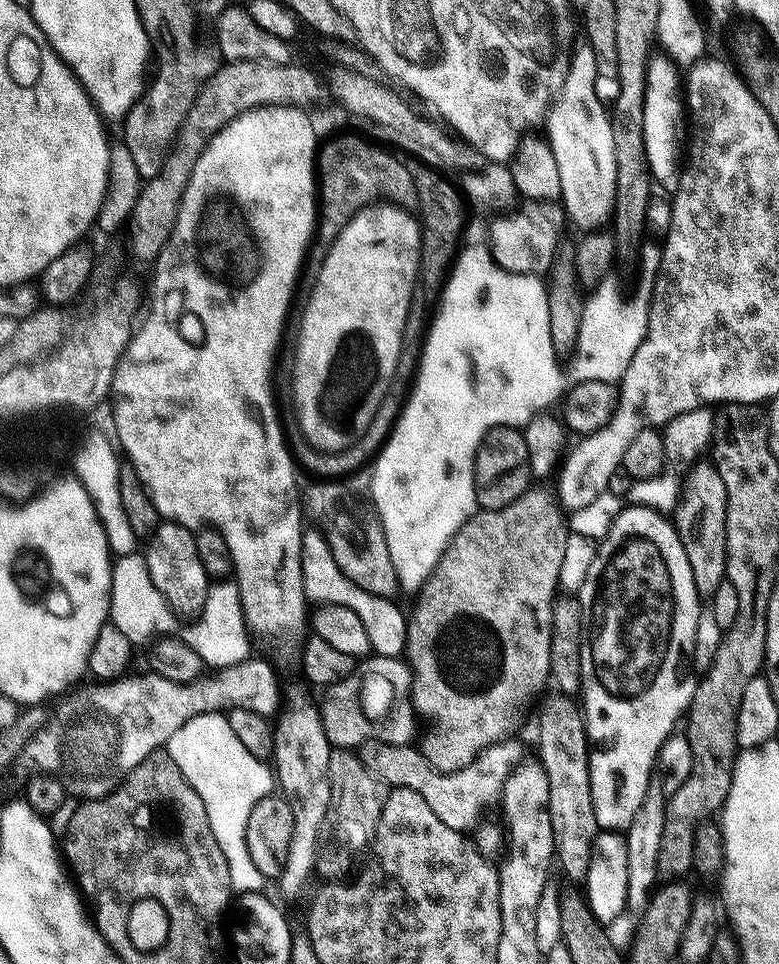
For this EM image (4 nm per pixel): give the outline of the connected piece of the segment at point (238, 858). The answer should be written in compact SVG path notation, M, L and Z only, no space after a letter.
M181 728L166 745L166 754L182 770L186 782L194 786L198 798L206 806L206 818L210 818L210 830L214 830L214 842L226 854L226 866L230 866L230 882L233 893L260 894L265 891L266 877L254 866L250 850L246 846L246 822L250 822L250 810L262 797L274 788L274 772L261 757L250 754L238 740L184 740Z

